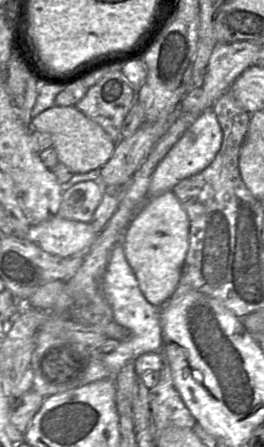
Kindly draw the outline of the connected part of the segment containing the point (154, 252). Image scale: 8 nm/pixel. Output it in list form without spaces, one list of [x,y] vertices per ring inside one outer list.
[[[171,191],[147,200],[127,227],[122,246],[139,288],[153,306],[160,308],[178,286],[189,247],[189,219]]]

